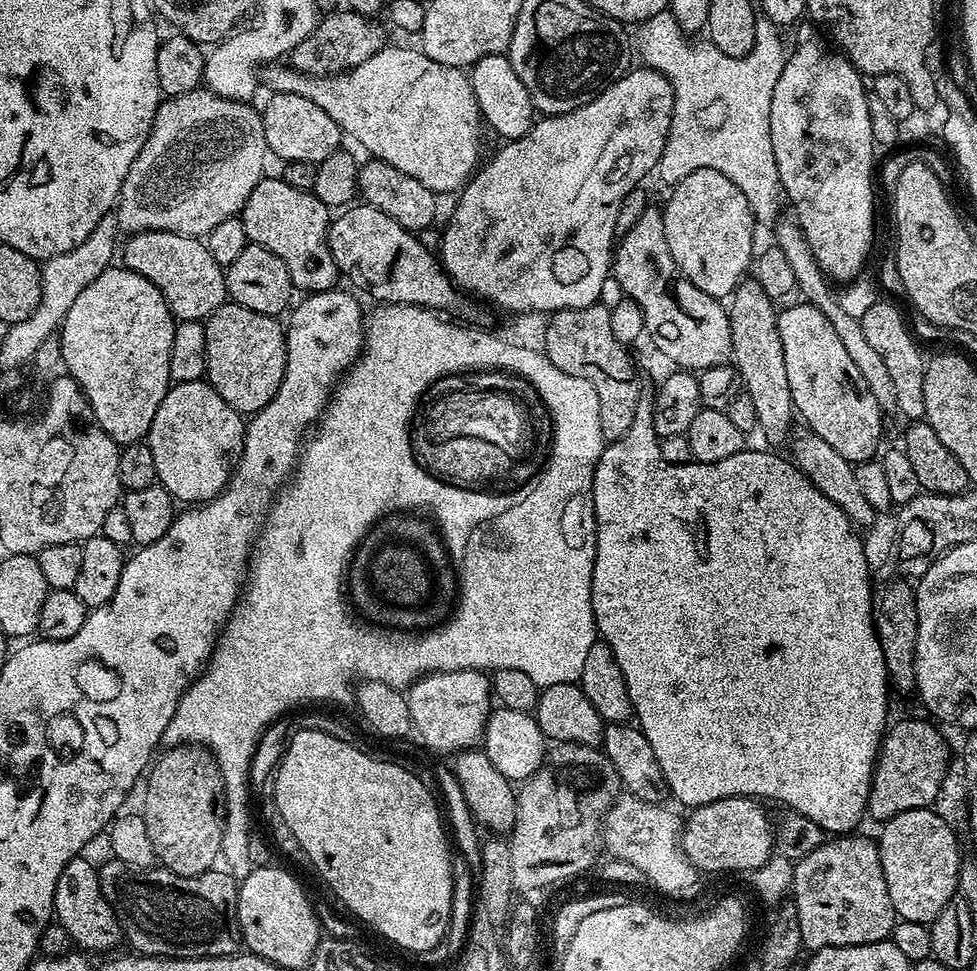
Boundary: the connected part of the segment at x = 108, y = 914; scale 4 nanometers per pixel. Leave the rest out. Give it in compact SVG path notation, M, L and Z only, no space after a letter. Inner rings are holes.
M78 855L66 862L66 870L58 874L58 886L54 890L54 916L58 923L70 934L77 949L92 954L108 954L122 944L120 923L100 889L100 874L97 865ZM109 951L109 952L108 952Z

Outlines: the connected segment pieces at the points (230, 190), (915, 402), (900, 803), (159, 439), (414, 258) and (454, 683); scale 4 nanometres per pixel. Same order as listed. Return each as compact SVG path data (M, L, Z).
M206 86L195 88L181 96L167 97L161 103L160 109L156 111L156 117L152 123L150 134L146 138L146 142L142 146L138 158L134 158L134 162L130 166L130 170L120 187L120 198L114 209L119 231L124 234L131 234L133 232L173 232L174 234L182 234L183 236L204 238L207 237L210 230L214 230L214 226L218 226L218 222L226 222L226 218L240 213L244 209L246 198L250 198L250 190L254 190L254 186L258 186L258 182L265 179L264 159L269 159L270 156L268 143L266 142L263 115L257 109L255 112L251 108L252 106L251 103L243 100L222 98L217 92L211 92Z
M878 302L862 314L858 328L864 335L866 343L872 347L872 352L884 363L884 372L892 383L892 396L896 399L896 408L905 416L905 421L920 422L924 420L926 398L922 398L922 382L926 367L926 356L920 353L918 343L909 321L892 304Z
M900 720L897 724L895 721L885 731L880 754L876 757L876 768L872 771L866 809L867 815L872 815L877 822L894 818L906 810L932 808L939 797L943 779L950 771L948 744L935 728L937 725L924 720Z
M207 379L172 384L167 394L162 398L162 406L158 406L158 414L154 414L154 422L150 426L146 437L146 443L150 446L150 454L154 454L154 470L156 471L158 483L172 495L173 501L180 503L181 500L181 505L184 506L195 506L197 504L203 504L206 500L213 500L215 496L219 496L227 488L229 480L234 475L236 463L240 461L240 451L244 448L245 427L245 417L241 413L235 412L226 402L226 398L222 398L222 394L218 394L213 390L212 385L208 383Z
M360 202L355 206L345 207L337 216L340 217L337 220L335 217L328 226L330 254L334 258L337 269L343 275L345 272L348 276L360 275L364 279L369 294L376 299L376 302L413 304L419 308L433 309L440 314L452 314L448 312L456 312L459 308L465 307L466 315L472 316L475 314L475 306L468 304L469 297L453 284L448 277L448 273L444 270L444 265L440 263L437 253L433 249L431 252L420 241L421 237L419 235L409 232L407 228L402 227L398 222L394 222L394 218L390 218L390 214Z
M483 671L433 672L413 680L406 695L415 735L424 739L426 747L455 754L475 749L483 741L484 727L494 708L492 686Z

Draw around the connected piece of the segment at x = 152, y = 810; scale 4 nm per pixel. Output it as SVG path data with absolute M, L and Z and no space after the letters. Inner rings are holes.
M172 746L167 751L146 772L148 785L144 788L142 815L146 822L146 834L150 834L150 846L154 846L157 861L174 874L197 876L203 872L211 872L215 865L212 863L221 859L224 846L224 818L218 807L224 794L220 768L207 748Z

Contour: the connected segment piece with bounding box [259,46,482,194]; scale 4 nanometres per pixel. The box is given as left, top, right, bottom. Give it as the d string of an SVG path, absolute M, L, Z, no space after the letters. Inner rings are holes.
M386 46L378 54L366 58L366 62L356 68L349 68L331 76L302 74L297 68L284 62L265 63L259 69L259 83L264 88L268 87L269 93L302 94L302 98L310 98L314 106L322 106L322 110L326 110L326 114L330 114L330 118L338 122L345 137L353 136L369 152L369 157L394 166L394 170L402 170L402 174L410 174L410 178L418 178L422 186L434 193L459 193L472 179L481 159L482 117L478 102L474 98L469 73L442 66L442 62L434 62L434 58L430 58L419 47Z

